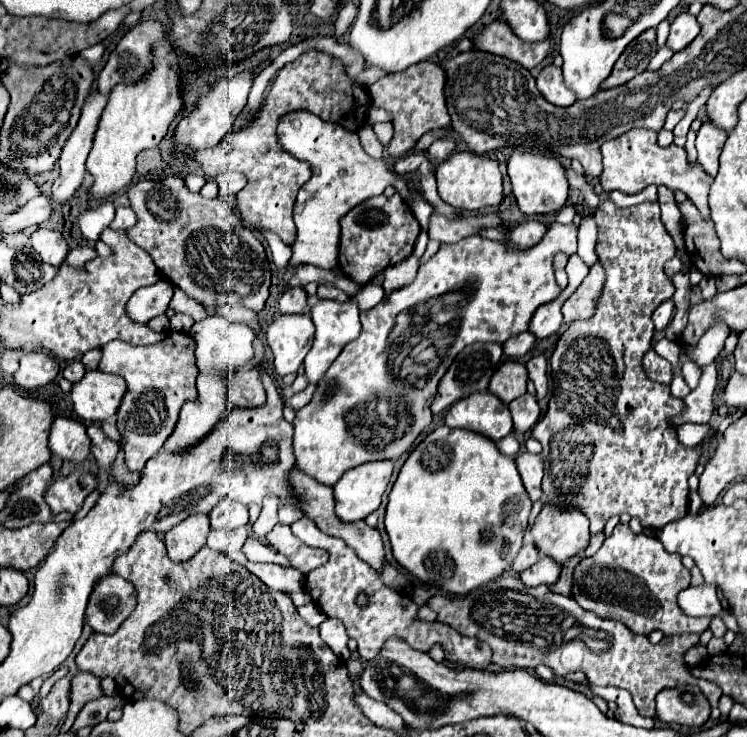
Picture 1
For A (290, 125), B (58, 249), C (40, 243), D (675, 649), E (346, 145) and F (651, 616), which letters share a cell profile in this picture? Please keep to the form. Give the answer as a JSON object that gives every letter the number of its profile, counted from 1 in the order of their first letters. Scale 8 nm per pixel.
{"A":1,"B":2,"C":2,"D":3,"E":1,"F":4}

